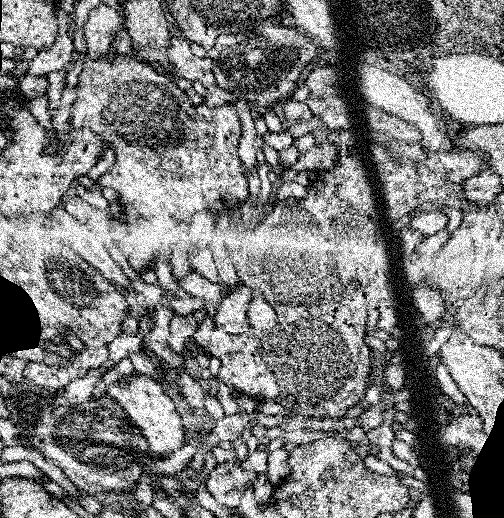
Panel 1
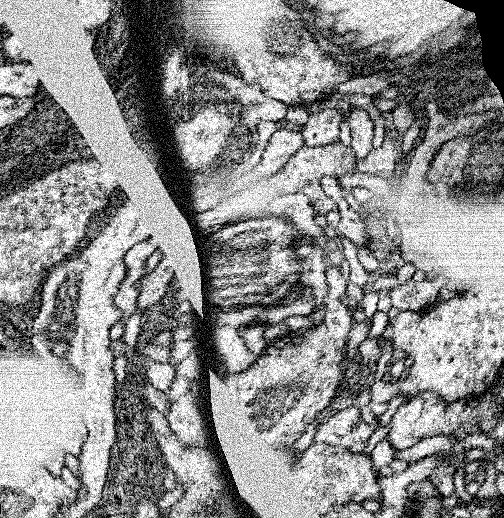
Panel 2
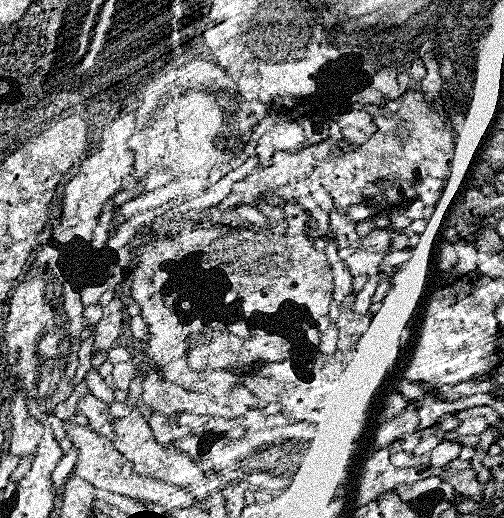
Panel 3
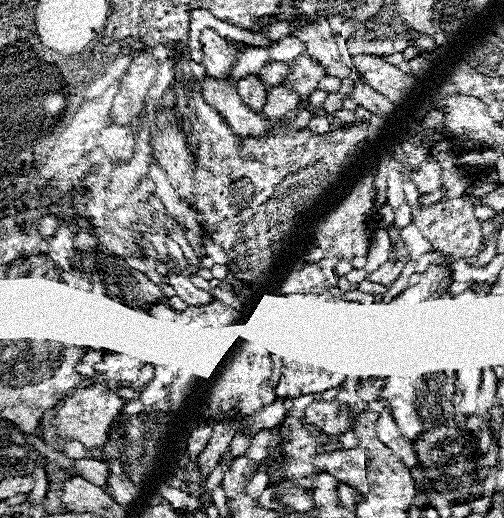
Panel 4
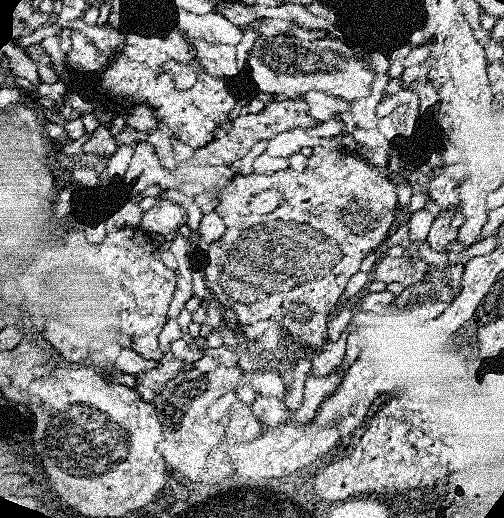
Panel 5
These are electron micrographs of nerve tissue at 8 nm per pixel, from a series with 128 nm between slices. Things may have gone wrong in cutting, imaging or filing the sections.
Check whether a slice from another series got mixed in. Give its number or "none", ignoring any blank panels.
none

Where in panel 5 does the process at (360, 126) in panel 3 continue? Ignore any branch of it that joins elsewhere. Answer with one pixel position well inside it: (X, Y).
(74, 344)

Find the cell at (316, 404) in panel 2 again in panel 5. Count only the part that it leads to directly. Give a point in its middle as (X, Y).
(277, 117)

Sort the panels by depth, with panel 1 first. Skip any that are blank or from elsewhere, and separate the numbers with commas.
1, 4, 5, 3, 2

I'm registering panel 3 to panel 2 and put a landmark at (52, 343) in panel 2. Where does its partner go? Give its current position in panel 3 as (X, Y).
(27, 354)

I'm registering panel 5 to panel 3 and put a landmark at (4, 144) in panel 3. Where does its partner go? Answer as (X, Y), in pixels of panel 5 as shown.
(391, 487)

